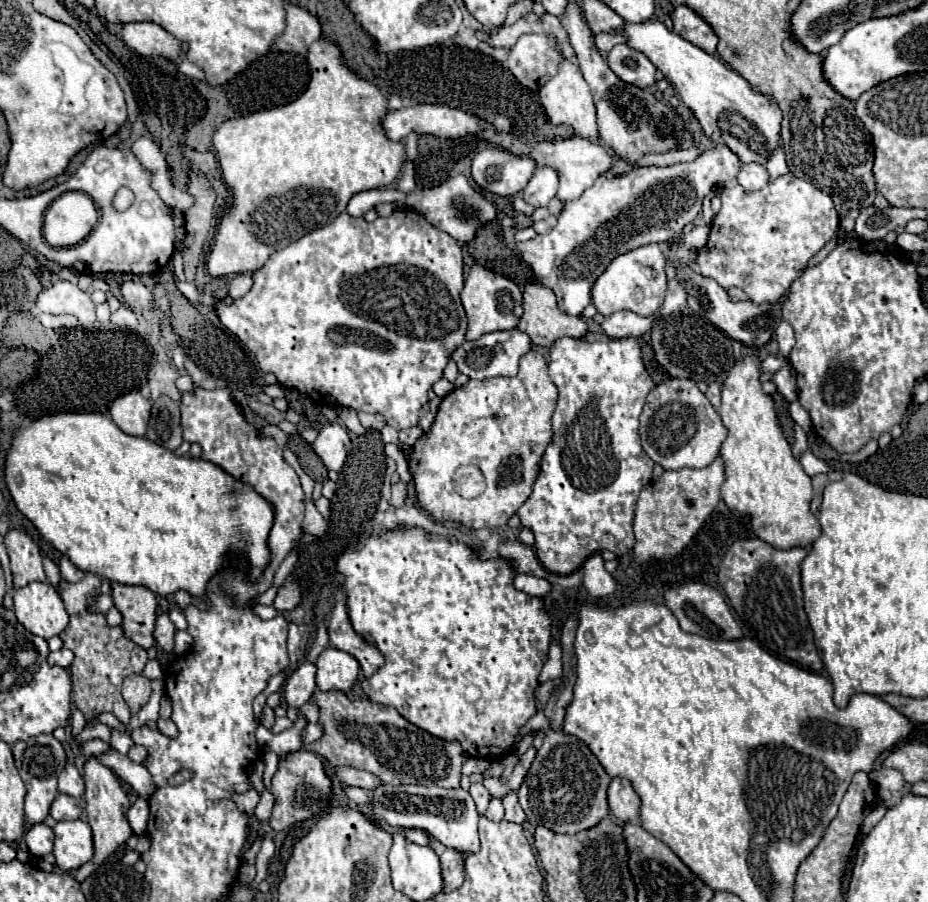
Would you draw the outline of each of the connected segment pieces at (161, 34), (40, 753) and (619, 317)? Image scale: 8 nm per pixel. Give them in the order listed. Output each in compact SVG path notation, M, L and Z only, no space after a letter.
M154 22L126 24L122 38L142 56L164 56L168 60L178 60L182 52L182 42Z
M42 734L42 736L34 736L30 740L12 744L12 754L16 760L16 768L20 772L20 778L26 784L26 804L24 804L24 812L30 824L38 824L44 822L44 818L50 812L50 804L56 798L58 792L58 774L60 770L66 766L66 752L62 748L62 744L52 736L52 734Z
M622 310L622 312L614 312L608 318L604 318L604 322L600 324L600 330L608 338L626 338L626 336L638 338L644 332L648 332L652 324L654 324L652 318L644 318L634 312Z

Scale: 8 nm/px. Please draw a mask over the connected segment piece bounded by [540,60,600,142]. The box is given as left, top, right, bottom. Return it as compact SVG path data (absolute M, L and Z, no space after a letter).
M564 60L560 64L560 70L558 74L546 84L540 88L540 104L544 106L548 118L552 124L566 124L566 126L572 126L576 136L580 138L586 138L590 142L598 142L598 124L596 124L596 108L594 108L594 102L592 102L592 94L590 94L590 88L586 84L586 80L582 78L582 72L580 68L570 62L570 60Z

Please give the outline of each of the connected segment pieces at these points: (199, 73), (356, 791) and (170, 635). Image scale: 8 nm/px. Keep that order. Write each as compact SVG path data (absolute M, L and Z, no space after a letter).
M178 60L178 70L182 72L182 74L186 74L186 76L190 76L190 78L198 78L198 80L204 80L206 78L206 74L204 74L204 70L202 68L198 68L194 62L190 62L190 60Z
M344 788L344 794L350 798L350 802L358 804L358 806L364 806L370 802L370 792L368 790L362 790L362 788Z
M160 614L156 620L154 640L168 654L172 654L172 650L174 650L174 634L176 634L176 628L174 628L172 620L168 618L168 614Z

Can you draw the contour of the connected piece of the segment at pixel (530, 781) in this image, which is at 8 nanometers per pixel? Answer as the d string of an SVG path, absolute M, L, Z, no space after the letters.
M542 710L528 720L528 724L520 730L520 736L524 732L538 730L546 732L544 744L538 750L526 774L526 780L518 790L518 800L522 810L526 812L526 818L534 826L550 828L556 834L578 834L596 826L604 816L610 814L606 802L606 788L610 776L580 738L564 734L560 728L554 730Z

